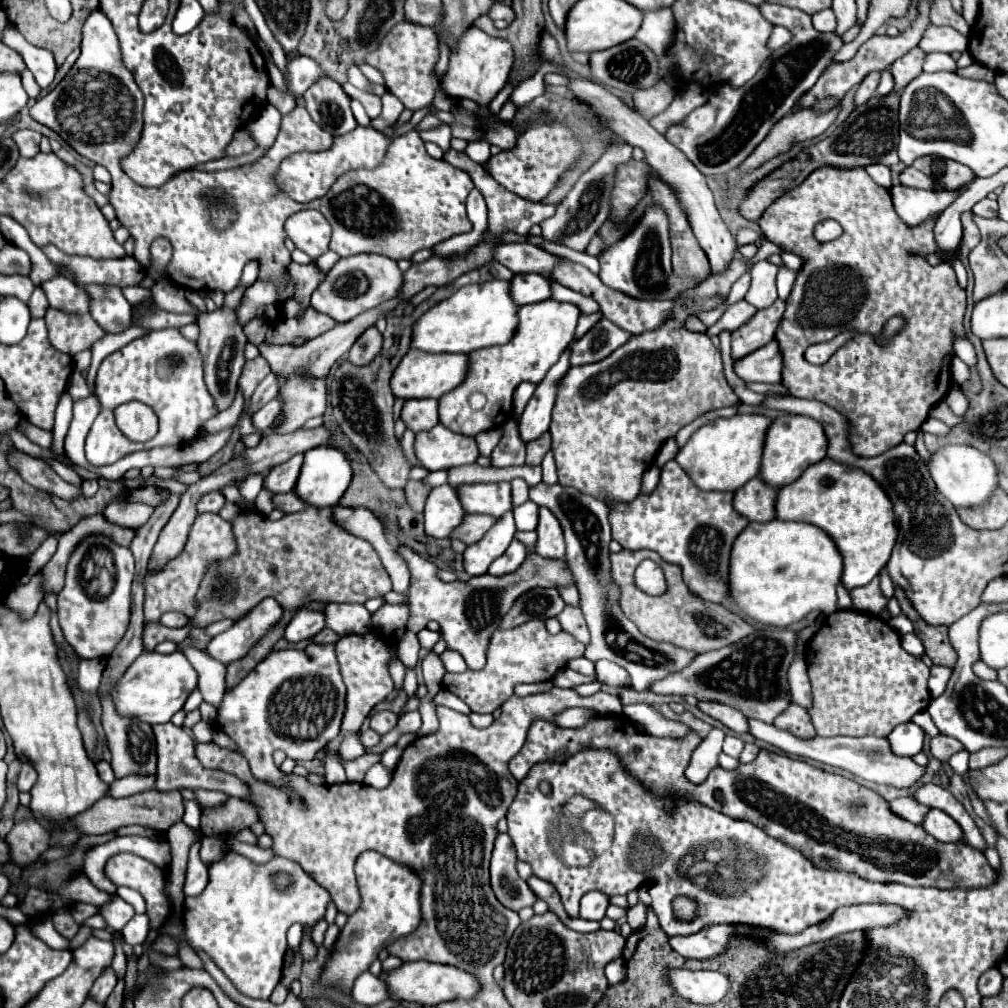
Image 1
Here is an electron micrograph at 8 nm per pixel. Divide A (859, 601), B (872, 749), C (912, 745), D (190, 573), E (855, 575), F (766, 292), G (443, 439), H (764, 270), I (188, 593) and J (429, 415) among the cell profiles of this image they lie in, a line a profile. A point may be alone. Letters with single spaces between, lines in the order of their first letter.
A
B
C
D I
E
F H
G
J

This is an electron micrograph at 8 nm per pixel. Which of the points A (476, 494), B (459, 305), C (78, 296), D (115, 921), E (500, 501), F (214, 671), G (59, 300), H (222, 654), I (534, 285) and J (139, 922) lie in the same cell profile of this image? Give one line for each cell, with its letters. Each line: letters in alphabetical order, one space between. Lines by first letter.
A E
B
C G
D
F
H
I
J

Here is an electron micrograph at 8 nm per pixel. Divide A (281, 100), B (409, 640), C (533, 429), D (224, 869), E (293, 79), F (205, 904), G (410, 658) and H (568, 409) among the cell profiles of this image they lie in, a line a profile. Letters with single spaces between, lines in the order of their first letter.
A
B G
C
D F
E
H

